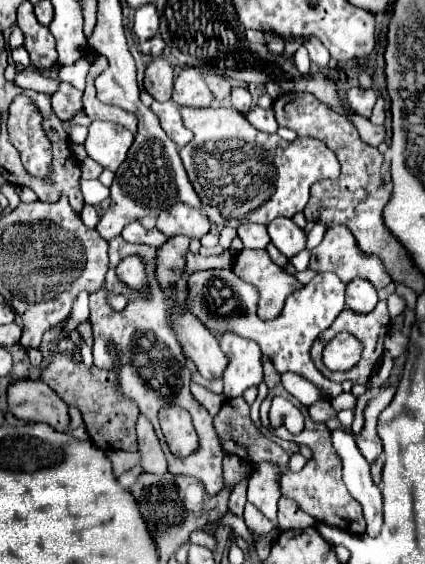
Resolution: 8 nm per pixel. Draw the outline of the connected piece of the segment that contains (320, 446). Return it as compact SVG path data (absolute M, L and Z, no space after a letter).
M309 416L305 418L305 428L301 434L293 436L289 434L284 427L273 429L273 434L287 441L293 441L295 444L305 444L311 448L313 456L307 462L307 466L293 474L293 472L283 472L281 474L281 494L285 498L291 498L299 504L299 508L307 514L311 514L315 520L341 528L341 530L351 530L353 522L359 522L363 518L359 502L347 492L343 478L341 478L341 456L335 452L333 444L331 444L331 432L327 430L325 424L317 424L313 422Z

